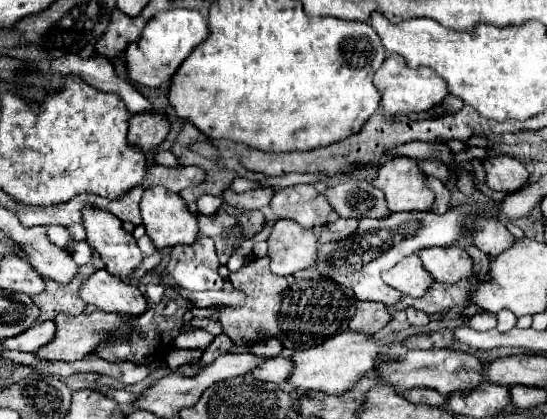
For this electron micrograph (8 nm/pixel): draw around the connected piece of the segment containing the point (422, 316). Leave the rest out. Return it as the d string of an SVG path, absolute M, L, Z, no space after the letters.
M408 307L406 309L406 315L408 315L408 323L414 325L414 327L422 327L422 325L428 325L430 317L424 313L424 311L418 311L414 307Z

